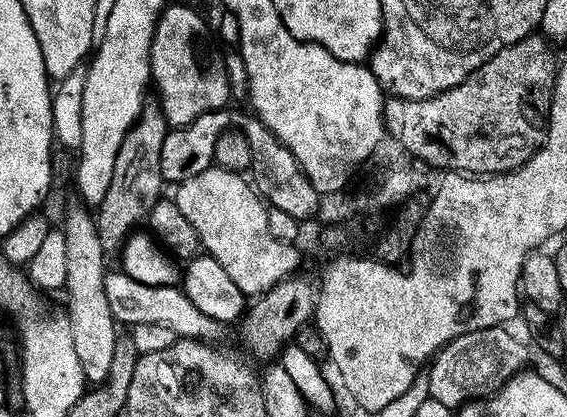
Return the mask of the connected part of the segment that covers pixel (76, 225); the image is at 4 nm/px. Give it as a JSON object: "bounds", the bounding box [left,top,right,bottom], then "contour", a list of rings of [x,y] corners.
{"bounds":[61,205,117,384],"contour":[[[82,205],[79,206],[69,207],[61,223],[67,250],[65,317],[73,332],[73,349],[77,351],[77,360],[81,360],[84,379],[91,384],[102,384],[109,376],[109,368],[112,367],[114,342],[117,337],[117,323],[109,308],[109,300],[105,296],[109,258],[98,239],[98,229],[92,211]]]}

